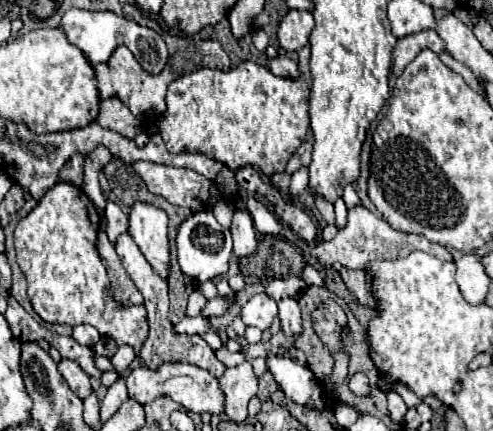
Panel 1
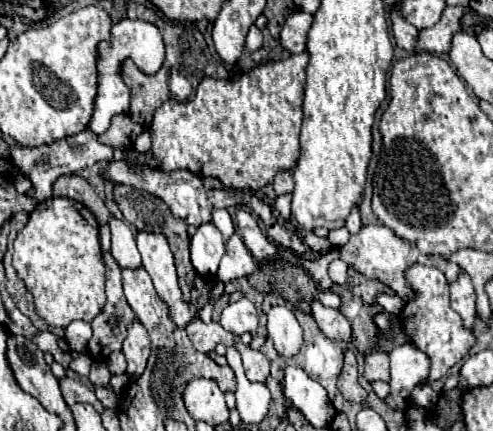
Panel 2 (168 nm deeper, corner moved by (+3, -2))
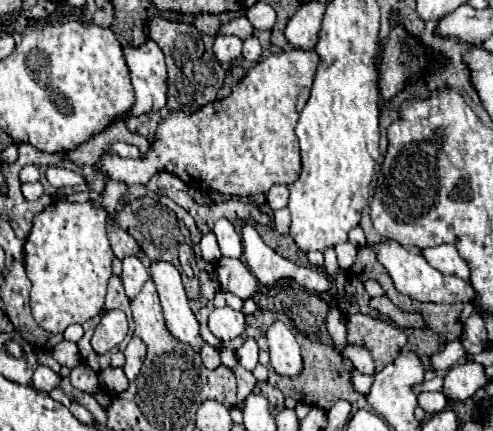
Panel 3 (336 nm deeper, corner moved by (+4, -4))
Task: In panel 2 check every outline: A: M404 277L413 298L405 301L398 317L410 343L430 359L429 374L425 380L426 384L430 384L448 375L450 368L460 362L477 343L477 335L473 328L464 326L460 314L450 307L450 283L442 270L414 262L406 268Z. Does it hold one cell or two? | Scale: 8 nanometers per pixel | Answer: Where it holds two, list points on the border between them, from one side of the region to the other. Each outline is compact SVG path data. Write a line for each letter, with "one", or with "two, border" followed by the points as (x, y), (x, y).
A: one

